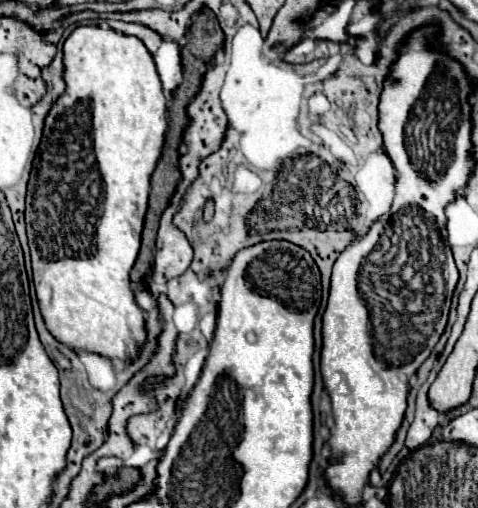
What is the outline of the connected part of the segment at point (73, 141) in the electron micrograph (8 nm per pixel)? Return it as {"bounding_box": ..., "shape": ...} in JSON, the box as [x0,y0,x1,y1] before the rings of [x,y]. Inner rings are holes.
{"bounding_box":[26,27,168,363],"shape":[[[78,27],[72,31],[72,35],[64,43],[64,79],[66,79],[66,91],[64,95],[54,103],[46,125],[44,125],[44,137],[38,149],[38,155],[34,159],[34,169],[30,173],[30,187],[26,197],[26,229],[28,229],[28,243],[32,253],[32,273],[34,273],[34,287],[40,303],[40,313],[44,317],[44,323],[48,331],[58,339],[62,345],[74,349],[74,351],[88,351],[102,355],[110,361],[122,361],[132,363],[136,361],[140,349],[146,345],[146,319],[144,311],[136,303],[134,289],[130,285],[130,271],[136,263],[136,257],[140,253],[140,241],[142,241],[142,229],[144,229],[144,217],[148,211],[148,193],[150,193],[150,177],[162,157],[164,147],[164,135],[168,127],[166,117],[166,97],[162,93],[162,85],[152,61],[152,55],[144,47],[144,43],[136,37],[122,35],[118,31],[106,29],[106,27]]]}

